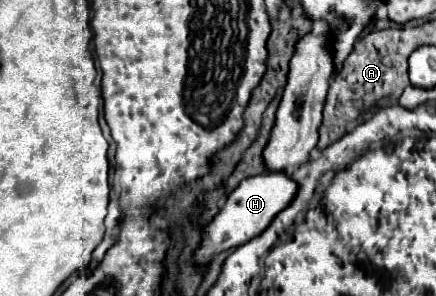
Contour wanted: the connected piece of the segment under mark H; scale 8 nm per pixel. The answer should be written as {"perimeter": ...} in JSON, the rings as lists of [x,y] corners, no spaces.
{"perimeter":[[[260,173],[254,177],[246,177],[240,181],[240,185],[228,195],[224,207],[218,211],[218,215],[212,219],[212,223],[204,229],[200,247],[192,255],[194,265],[206,265],[214,255],[220,251],[238,247],[252,237],[260,235],[268,223],[280,213],[296,195],[296,183],[288,179],[284,173]]]}

